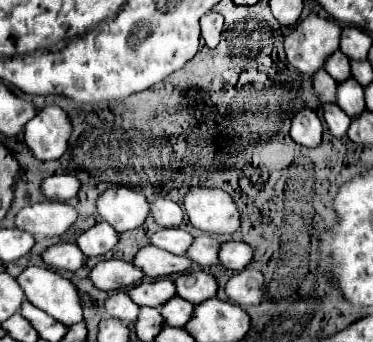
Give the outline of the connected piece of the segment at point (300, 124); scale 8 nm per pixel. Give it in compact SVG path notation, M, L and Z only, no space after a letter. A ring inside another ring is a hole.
M305 109L293 117L291 123L291 139L303 147L319 147L321 145L321 121L311 111Z

